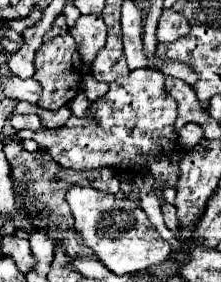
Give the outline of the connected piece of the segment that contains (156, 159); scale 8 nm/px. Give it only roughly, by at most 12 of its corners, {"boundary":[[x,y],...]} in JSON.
{"boundary":[[135,69],[67,125],[17,131],[67,169],[177,187],[163,75]]}

